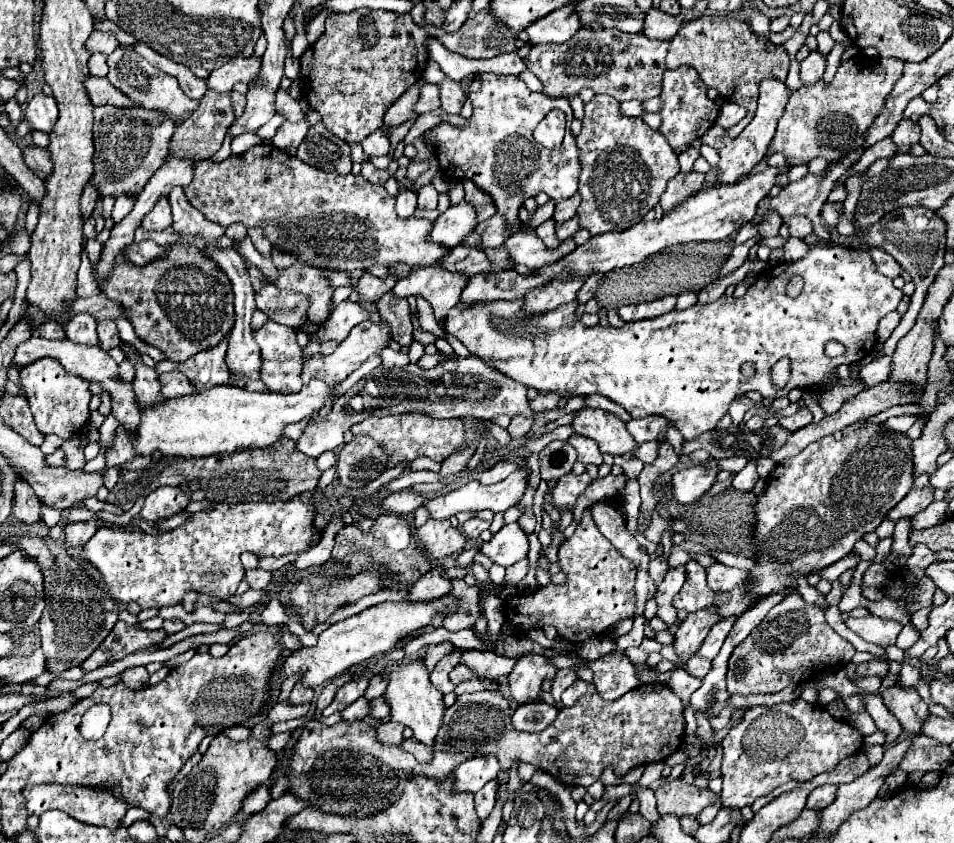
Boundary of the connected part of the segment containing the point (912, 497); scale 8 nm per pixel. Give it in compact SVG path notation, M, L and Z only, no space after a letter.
M922 488L922 490L912 490L900 504L896 504L896 508L892 508L892 512L888 512L888 518L898 522L900 518L912 518L918 512L922 512L930 502L934 500L934 490Z

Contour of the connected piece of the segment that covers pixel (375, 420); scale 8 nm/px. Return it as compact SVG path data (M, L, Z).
M394 414L394 416L370 417L368 420L356 424L352 430L366 432L376 442L380 442L380 446L384 446L384 450L388 452L388 458L390 458L388 466L396 466L398 462L410 464L412 460L419 457L444 462L450 454L454 454L462 446L464 438L466 438L462 420L458 420L458 418L434 420L426 414Z

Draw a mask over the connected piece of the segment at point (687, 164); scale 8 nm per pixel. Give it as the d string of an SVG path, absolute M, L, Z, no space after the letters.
M686 148L680 156L678 156L678 162L680 162L680 170L682 172L688 172L688 170L692 170L692 164L694 164L694 160L700 156L700 150L698 148Z

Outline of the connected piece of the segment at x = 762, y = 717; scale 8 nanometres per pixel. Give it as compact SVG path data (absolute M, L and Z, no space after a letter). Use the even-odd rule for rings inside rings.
M804 700L756 706L744 712L742 722L722 740L722 804L726 808L750 806L756 798L796 780L806 782L816 774L830 772L840 760L862 748L862 734L848 722L836 720L826 708Z

